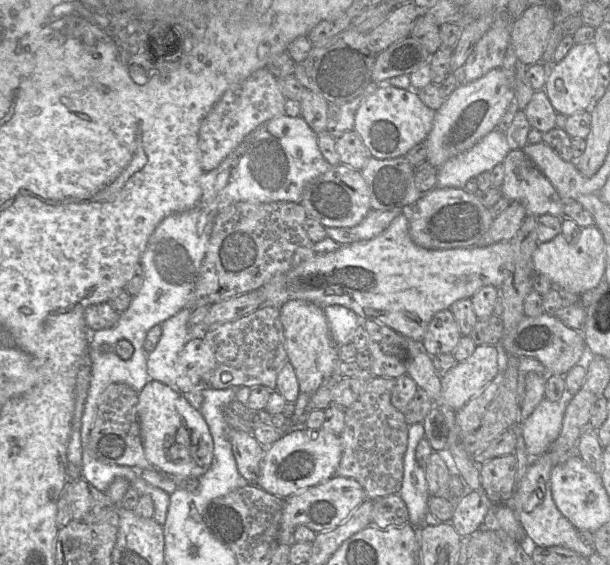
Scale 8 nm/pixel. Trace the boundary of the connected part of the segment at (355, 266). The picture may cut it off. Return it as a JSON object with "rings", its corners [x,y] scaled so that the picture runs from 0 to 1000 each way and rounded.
{"rings":[[[656,377],[620,418],[600,427],[562,432],[541,448],[518,450],[482,476],[457,485],[428,512],[433,540],[459,547],[475,531],[497,531],[526,545],[557,540],[582,552],[593,568],[611,566],[630,573],[659,595],[692,605],[710,559],[749,531],[772,527],[785,512],[807,504],[820,510],[843,476],[843,446],[836,428],[800,435],[700,441],[677,428],[670,414],[670,389]]]}

